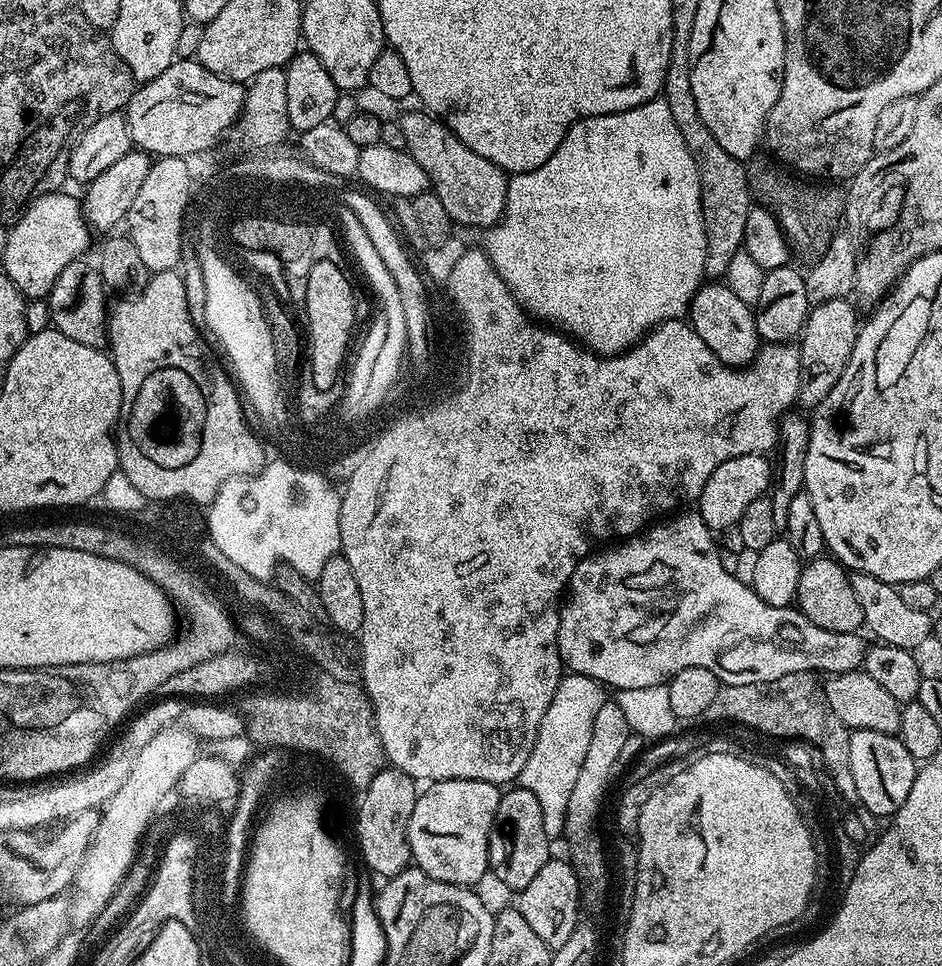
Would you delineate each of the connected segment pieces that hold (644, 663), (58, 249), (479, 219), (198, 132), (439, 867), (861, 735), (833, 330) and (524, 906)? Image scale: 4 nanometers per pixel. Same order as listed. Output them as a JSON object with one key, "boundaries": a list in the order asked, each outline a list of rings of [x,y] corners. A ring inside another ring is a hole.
{"boundaries":[[[[699,514],[675,516],[661,519],[659,522],[645,527],[636,535],[627,537],[623,542],[612,546],[617,546],[617,548],[612,548],[609,552],[602,553],[601,556],[589,554],[578,562],[578,566],[568,582],[566,599],[560,609],[560,621],[558,622],[558,634],[556,635],[560,658],[565,669],[572,672],[581,672],[583,676],[594,678],[598,683],[612,690],[621,688],[635,690],[638,686],[667,684],[674,674],[678,674],[678,670],[686,670],[690,666],[702,666],[702,670],[713,672],[720,679],[721,685],[733,684],[734,686],[746,686],[747,683],[774,682],[784,675],[796,678],[804,674],[800,672],[824,672],[823,674],[837,676],[838,674],[863,669],[869,645],[864,644],[863,635],[860,632],[838,634],[834,630],[822,630],[822,626],[814,626],[814,622],[810,622],[810,618],[803,616],[800,609],[795,606],[783,608],[782,606],[770,606],[770,602],[762,602],[762,598],[758,598],[758,594],[752,588],[751,583],[744,581],[743,584],[739,575],[725,571],[720,558],[721,549],[718,547],[717,537],[712,529],[706,526],[706,522],[702,522]]],[[[67,191],[51,192],[45,196],[39,196],[33,200],[19,216],[14,223],[7,229],[8,241],[6,250],[2,254],[4,260],[3,275],[18,286],[18,290],[28,300],[43,300],[47,297],[48,291],[54,286],[58,274],[62,274],[65,266],[70,266],[70,262],[81,259],[88,248],[88,235],[90,229],[87,220],[84,219],[84,209],[81,201],[72,196],[67,196]]],[[[408,112],[399,117],[406,133],[406,151],[425,170],[433,193],[455,225],[472,226],[479,230],[492,227],[504,212],[509,181],[507,173],[489,159],[475,154],[441,119],[431,113],[420,112]]],[[[177,58],[158,78],[143,81],[133,91],[126,105],[128,129],[132,135],[132,143],[139,151],[153,157],[182,156],[192,158],[195,152],[204,152],[212,148],[240,119],[240,111],[244,108],[246,88],[243,83],[228,80],[225,76],[206,70],[195,58]]],[[[438,780],[427,785],[428,788],[419,793],[408,827],[408,849],[412,852],[415,867],[421,868],[430,878],[438,878],[438,882],[476,886],[485,875],[489,875],[488,839],[494,822],[494,814],[498,810],[502,792],[490,782],[477,780]]],[[[855,729],[850,735],[850,767],[857,786],[857,798],[877,818],[891,818],[906,802],[910,786],[918,771],[918,762],[900,740],[899,735],[878,734],[878,730]]],[[[834,298],[821,304],[813,304],[808,309],[808,317],[804,319],[804,328],[798,337],[800,350],[800,394],[799,403],[805,409],[815,409],[816,405],[834,390],[838,378],[842,378],[842,370],[846,362],[850,362],[850,354],[854,350],[854,342],[858,331],[858,308],[851,299]]],[[[550,858],[538,875],[525,888],[519,889],[518,907],[522,918],[546,942],[546,946],[553,950],[562,947],[574,934],[576,925],[581,923],[580,908],[582,909],[582,885],[571,863],[567,859]]]]}

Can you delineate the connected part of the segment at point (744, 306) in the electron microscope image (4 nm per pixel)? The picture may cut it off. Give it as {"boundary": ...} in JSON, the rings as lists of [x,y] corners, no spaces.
{"boundary":[[[705,282],[693,294],[686,313],[692,329],[718,354],[718,358],[732,368],[742,368],[752,363],[752,359],[762,347],[762,341],[756,325],[756,314],[753,305],[742,302],[727,282]]]}

